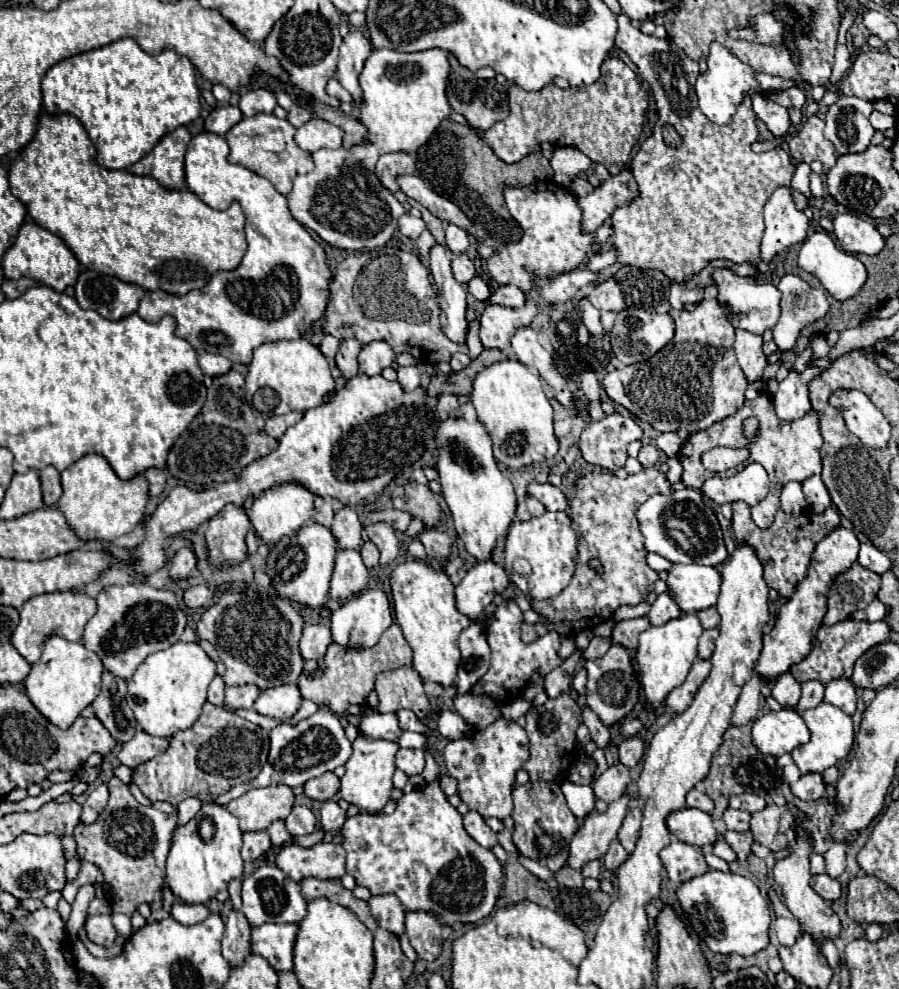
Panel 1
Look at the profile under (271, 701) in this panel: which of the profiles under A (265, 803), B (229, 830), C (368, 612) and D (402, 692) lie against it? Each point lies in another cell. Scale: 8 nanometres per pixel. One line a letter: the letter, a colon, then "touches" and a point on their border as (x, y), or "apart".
A: apart
B: apart
C: apart
D: apart

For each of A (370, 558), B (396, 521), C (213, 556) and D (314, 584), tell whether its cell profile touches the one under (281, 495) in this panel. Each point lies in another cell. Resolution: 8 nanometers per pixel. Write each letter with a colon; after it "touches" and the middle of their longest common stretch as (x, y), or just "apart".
A: apart
B: apart
C: touches (249, 520)
D: touches (289, 535)

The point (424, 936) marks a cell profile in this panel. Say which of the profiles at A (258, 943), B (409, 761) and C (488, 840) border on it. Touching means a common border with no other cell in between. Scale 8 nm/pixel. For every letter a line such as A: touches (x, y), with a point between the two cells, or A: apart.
A: apart
B: apart
C: apart

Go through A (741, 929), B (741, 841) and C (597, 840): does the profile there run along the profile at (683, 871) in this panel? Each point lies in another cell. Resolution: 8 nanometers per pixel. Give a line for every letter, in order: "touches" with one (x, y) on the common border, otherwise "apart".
A: touches (693, 876)
B: apart
C: apart

